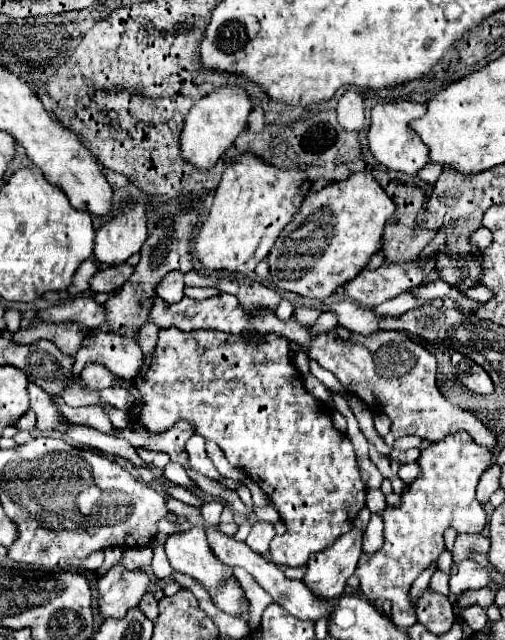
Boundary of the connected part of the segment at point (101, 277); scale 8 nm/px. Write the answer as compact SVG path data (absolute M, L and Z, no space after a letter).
M118 264L118 266L108 266L100 272L96 272L90 280L90 292L92 294L100 294L100 292L112 292L116 288L120 288L130 274L134 272L134 268L130 264Z

